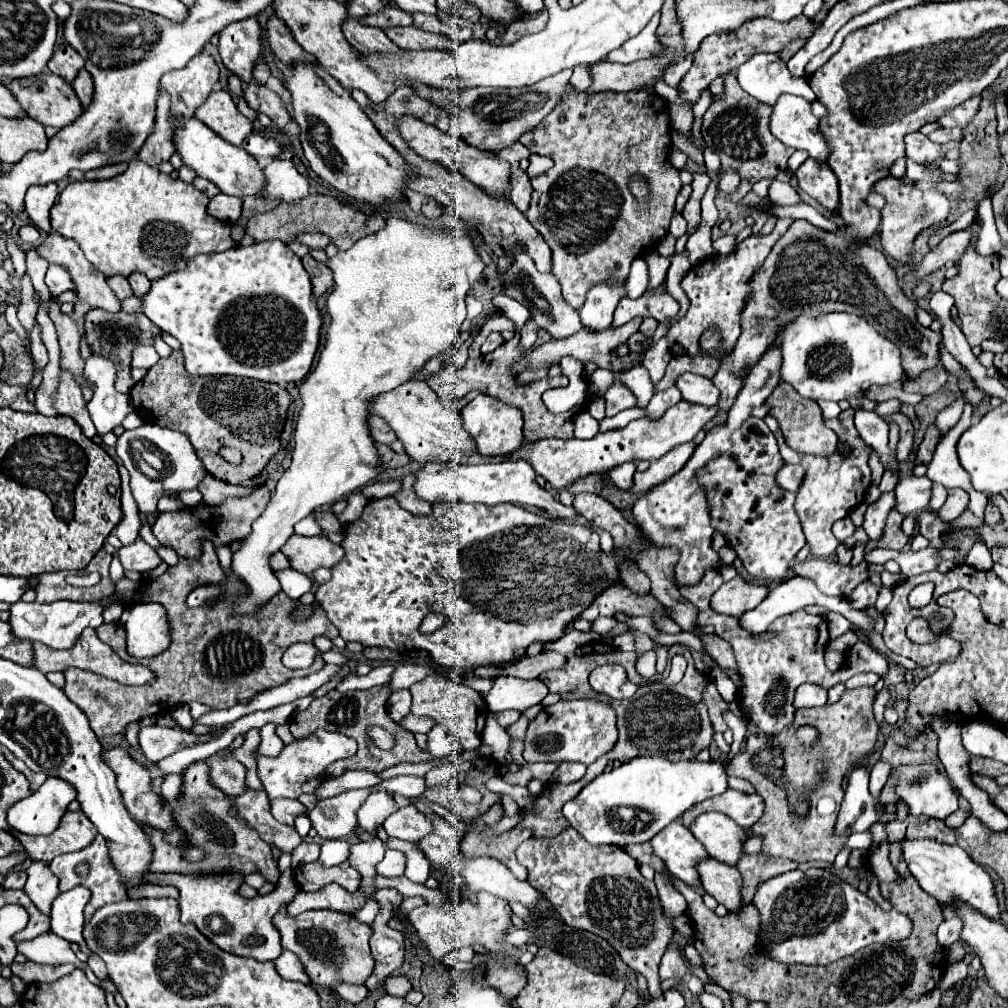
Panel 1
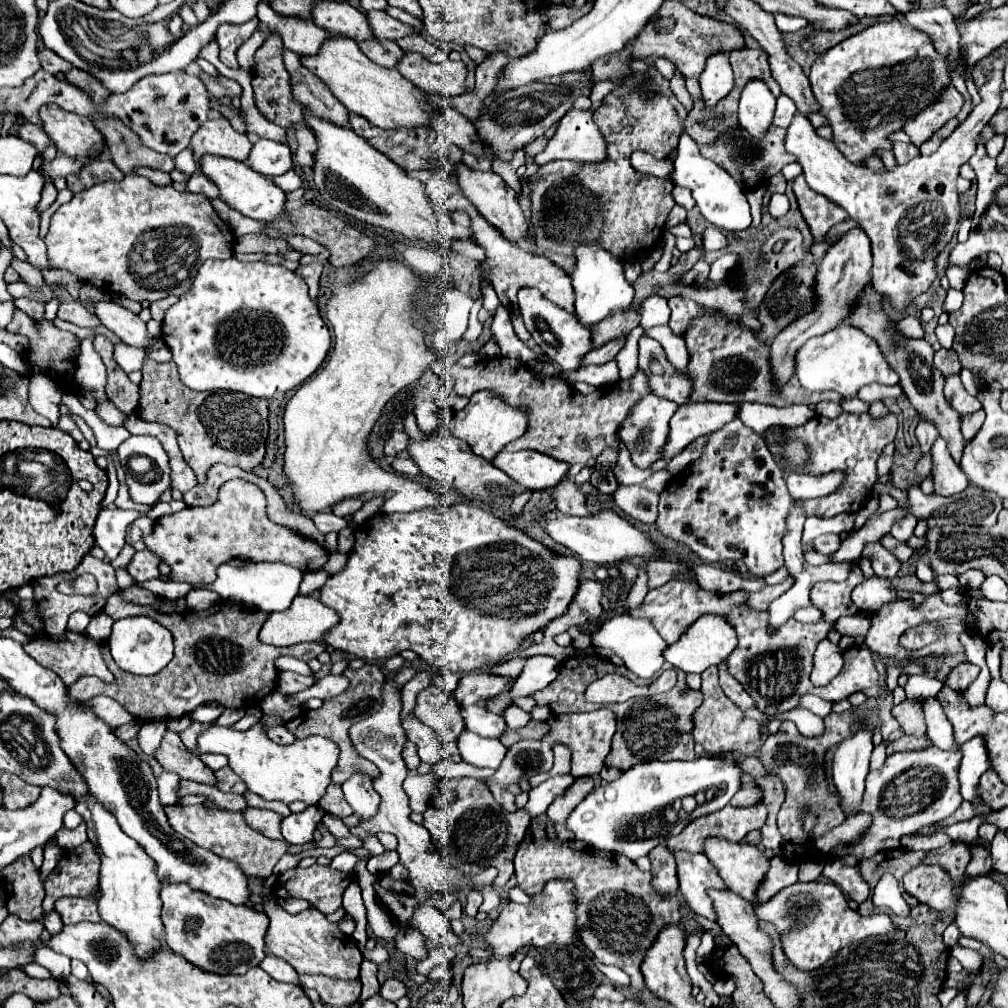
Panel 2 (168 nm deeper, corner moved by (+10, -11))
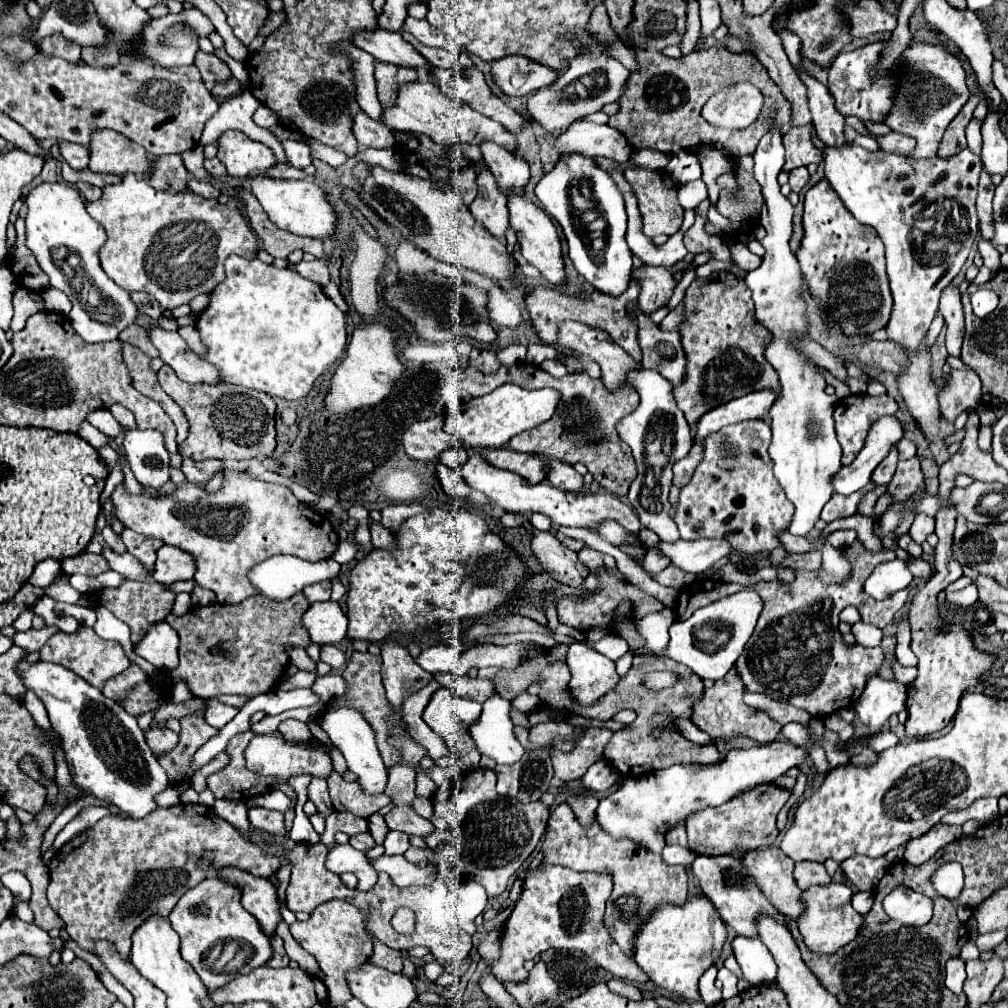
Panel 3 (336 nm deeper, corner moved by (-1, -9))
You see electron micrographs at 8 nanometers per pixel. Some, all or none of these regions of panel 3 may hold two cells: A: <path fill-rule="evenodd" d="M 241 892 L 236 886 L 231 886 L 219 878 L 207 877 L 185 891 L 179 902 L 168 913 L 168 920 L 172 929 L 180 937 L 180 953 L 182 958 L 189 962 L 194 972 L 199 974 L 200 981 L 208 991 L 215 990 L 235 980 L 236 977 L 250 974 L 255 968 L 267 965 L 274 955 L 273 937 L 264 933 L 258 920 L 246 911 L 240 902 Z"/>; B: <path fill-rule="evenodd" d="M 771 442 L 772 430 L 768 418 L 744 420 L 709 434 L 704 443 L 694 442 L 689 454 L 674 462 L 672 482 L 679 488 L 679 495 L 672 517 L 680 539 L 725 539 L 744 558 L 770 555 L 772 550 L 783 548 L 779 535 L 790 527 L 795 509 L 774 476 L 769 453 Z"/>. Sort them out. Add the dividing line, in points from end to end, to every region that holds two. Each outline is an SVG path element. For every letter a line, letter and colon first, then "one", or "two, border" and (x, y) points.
A: one
B: two, border (703, 443), (703, 457), (687, 483), (679, 488)

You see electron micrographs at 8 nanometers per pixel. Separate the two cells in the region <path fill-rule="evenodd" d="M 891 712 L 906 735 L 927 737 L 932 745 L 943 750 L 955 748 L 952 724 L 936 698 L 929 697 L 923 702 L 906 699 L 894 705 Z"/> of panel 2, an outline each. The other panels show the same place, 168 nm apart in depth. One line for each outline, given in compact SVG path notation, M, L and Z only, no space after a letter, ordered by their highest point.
M926 698L921 702L923 705L924 718L926 720L927 738L932 745L943 750L955 748L952 724L947 720L945 708L938 704L936 698Z
M906 699L900 704L894 705L891 712L893 712L893 718L897 720L900 729L905 731L906 735L913 735L922 739L927 736L926 720L921 702Z

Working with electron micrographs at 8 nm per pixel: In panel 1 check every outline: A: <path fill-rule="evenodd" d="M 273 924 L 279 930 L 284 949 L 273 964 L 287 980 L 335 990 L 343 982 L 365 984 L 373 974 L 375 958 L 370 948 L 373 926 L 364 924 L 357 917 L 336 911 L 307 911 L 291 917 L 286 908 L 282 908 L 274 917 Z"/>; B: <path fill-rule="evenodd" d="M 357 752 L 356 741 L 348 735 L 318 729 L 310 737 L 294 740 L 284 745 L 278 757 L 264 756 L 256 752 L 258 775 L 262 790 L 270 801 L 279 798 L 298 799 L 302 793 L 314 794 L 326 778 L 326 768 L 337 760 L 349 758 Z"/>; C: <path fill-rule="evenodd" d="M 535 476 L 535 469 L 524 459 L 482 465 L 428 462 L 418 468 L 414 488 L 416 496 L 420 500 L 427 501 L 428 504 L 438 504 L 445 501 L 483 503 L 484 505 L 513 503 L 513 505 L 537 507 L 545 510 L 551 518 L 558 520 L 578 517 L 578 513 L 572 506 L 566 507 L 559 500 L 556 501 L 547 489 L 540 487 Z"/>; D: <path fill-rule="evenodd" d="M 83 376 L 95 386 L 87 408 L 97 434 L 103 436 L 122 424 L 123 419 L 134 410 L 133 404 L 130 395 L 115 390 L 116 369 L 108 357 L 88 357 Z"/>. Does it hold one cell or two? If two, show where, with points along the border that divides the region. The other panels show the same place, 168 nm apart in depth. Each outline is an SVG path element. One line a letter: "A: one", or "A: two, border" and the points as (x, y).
A: two, border (284, 950), (290, 950), (298, 958), (310, 983)
B: one
C: one
D: one

